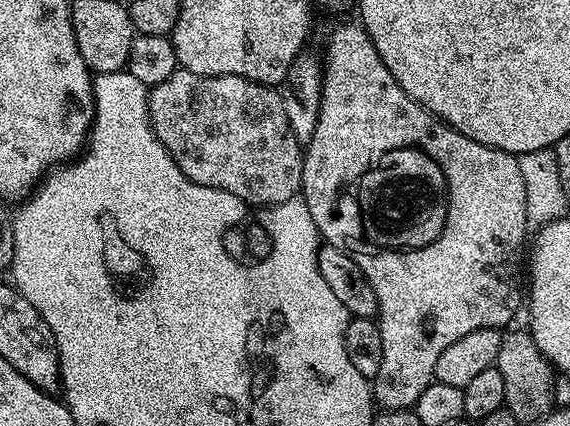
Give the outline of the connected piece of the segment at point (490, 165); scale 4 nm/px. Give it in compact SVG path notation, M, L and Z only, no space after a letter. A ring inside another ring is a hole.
M360 24L337 25L333 29L333 42L329 45L329 50L323 56L324 77L322 79L322 101L319 107L318 125L314 129L314 134L308 144L304 146L301 162L303 171L301 172L301 193L307 211L311 211L311 219L315 219L317 232L321 234L321 240L326 245L339 247L341 252L356 255L357 266L363 271L365 278L371 283L371 291L377 300L377 316L375 318L379 331L383 335L383 363L379 367L377 374L371 378L373 386L373 400L382 410L386 409L413 409L417 404L419 395L427 391L427 387L433 384L435 378L435 362L439 360L439 355L455 343L455 339L463 339L463 335L471 335L471 331L480 329L500 329L504 330L510 324L509 320L517 313L517 308L523 305L523 262L527 257L527 237L525 241L525 229L529 225L527 219L527 187L523 187L523 174L519 172L517 157L512 153L496 149L490 145L479 143L467 135L463 135L458 129L450 129L448 125L439 117L433 116L429 110L425 109L411 95L399 87L397 80L387 71L379 51L375 51L375 43L371 43L369 33ZM426 141L429 157L442 169L442 173L451 187L451 199L446 207L447 227L439 239L435 239L430 245L423 246L421 249L406 249L404 251L373 251L377 253L360 253L363 241L362 214L361 206L358 202L348 197L344 189L351 186L361 178L368 165L373 163L382 153L390 152L392 149L405 149L409 146L421 147Z

